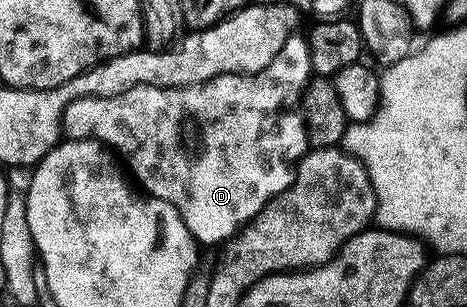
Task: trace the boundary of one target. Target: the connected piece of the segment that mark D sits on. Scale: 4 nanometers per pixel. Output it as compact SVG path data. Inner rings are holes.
M298 36L287 39L284 47L280 47L280 55L259 73L213 77L203 85L185 85L182 89L137 85L120 95L76 99L68 103L62 116L63 134L76 141L87 138L101 141L115 154L123 153L132 177L134 172L133 180L149 196L164 199L176 207L199 246L221 246L272 197L290 186L298 162L308 152L302 92L312 76L312 55L309 40Z

